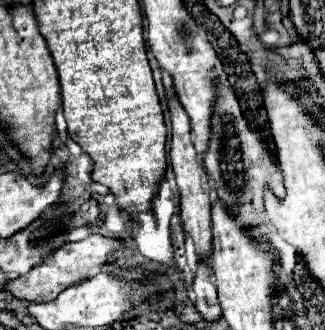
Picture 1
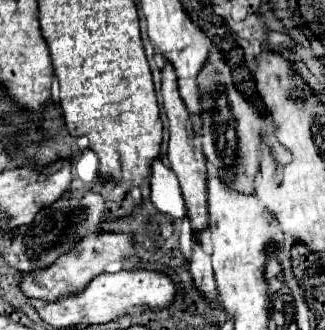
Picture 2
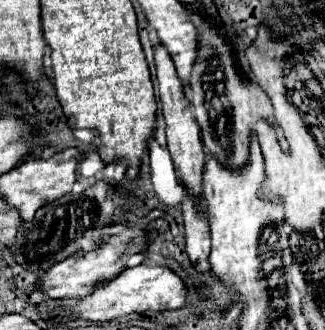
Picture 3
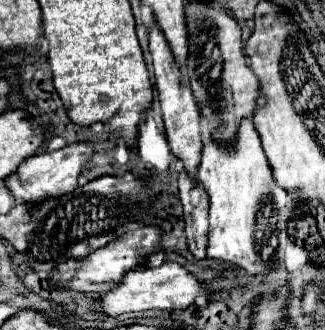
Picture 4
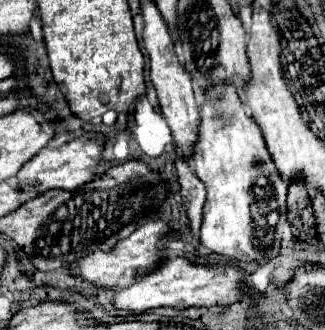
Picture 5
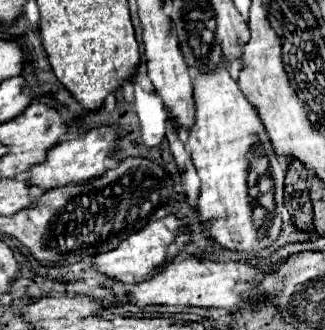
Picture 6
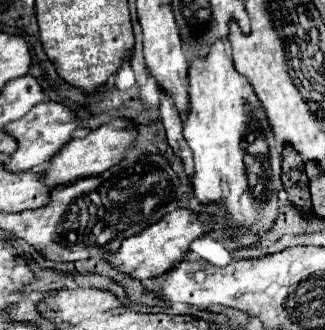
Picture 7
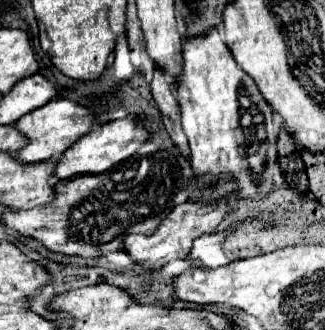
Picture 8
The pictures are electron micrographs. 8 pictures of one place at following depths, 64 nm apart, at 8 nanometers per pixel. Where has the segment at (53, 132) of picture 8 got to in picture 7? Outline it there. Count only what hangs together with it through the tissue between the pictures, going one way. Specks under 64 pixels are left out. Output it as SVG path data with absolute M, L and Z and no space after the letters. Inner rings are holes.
M58 102L36 104L26 116L4 124L2 130L18 142L16 152L4 160L4 168L8 168L10 172L26 172L32 168L42 168L64 144L68 144L70 134L74 132L76 126L78 126L76 116L72 114L68 106L58 104Z

